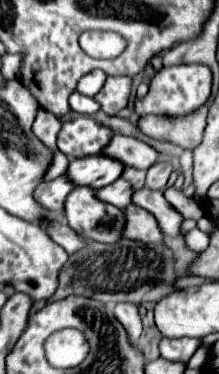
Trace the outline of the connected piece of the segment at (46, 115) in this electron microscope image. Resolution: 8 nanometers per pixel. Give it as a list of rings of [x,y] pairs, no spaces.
[[[43,108],[37,112],[37,118],[35,118],[35,120],[39,120],[39,122],[33,124],[35,136],[37,136],[45,146],[49,146],[53,152],[58,151],[57,136],[59,130],[61,130],[61,121],[58,117],[51,114],[51,112],[43,110]]]

